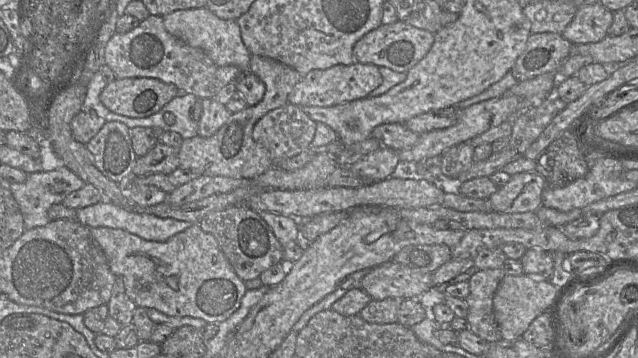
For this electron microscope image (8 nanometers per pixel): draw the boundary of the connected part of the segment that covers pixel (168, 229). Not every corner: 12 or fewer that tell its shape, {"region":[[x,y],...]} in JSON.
{"region":[[106,200],[76,210],[92,227],[165,242],[191,224]]}

